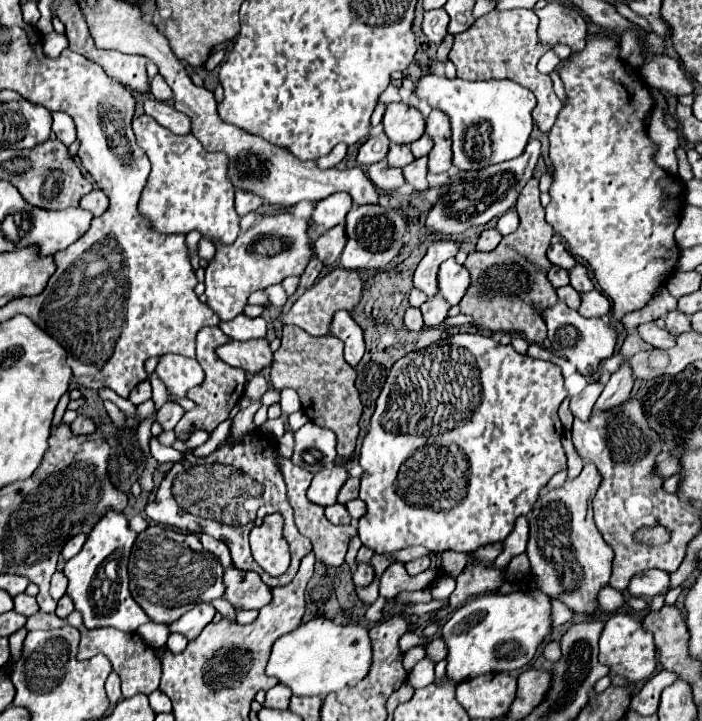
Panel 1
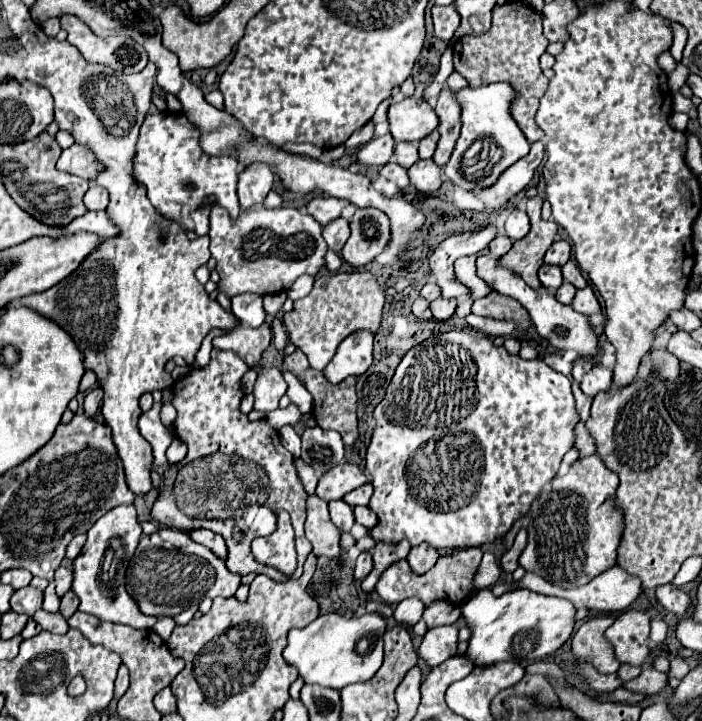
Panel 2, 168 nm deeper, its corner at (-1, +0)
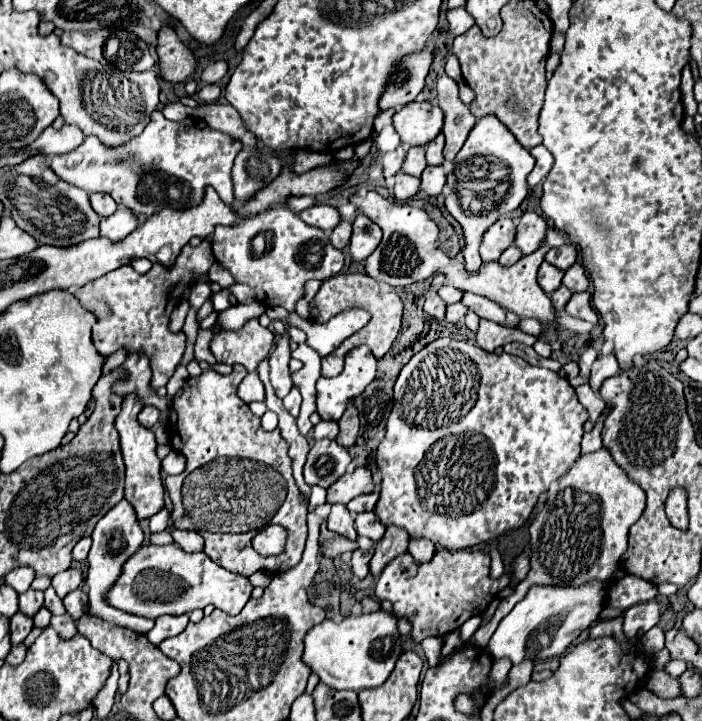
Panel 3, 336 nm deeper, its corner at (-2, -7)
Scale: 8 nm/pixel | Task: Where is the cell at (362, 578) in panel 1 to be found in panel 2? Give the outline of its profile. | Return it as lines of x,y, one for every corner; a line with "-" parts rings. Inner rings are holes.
361,553
355,561
355,579
361,581
365,579
373,569
373,559
371,559
371,553

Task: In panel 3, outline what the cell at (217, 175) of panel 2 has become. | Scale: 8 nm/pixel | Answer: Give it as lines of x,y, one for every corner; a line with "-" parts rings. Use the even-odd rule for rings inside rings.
156,110
144,132
118,148
104,148
96,136
86,136
86,140
72,152
46,156
46,160
54,174
68,184
78,186
88,194
106,192
116,200
116,204
130,208
136,214
152,216
164,206
198,206
206,186
214,186
218,196
226,204
232,204
234,192
230,170
240,150
242,144
238,140
234,140
230,134
212,130
200,118
172,122
164,118
160,110

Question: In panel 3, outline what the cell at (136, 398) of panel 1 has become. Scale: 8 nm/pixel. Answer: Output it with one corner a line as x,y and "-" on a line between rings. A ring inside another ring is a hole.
144,406
144,408
140,410
140,414
138,414
138,420
140,420
146,428
152,428
152,426
158,422
158,418
160,418
160,412
158,412
158,408
154,408
154,406

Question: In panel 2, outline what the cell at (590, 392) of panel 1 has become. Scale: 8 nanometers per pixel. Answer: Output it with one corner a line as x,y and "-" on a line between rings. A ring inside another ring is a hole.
593,365
585,375
583,375
583,381
581,381
581,391
587,395
587,397
595,397
597,393
605,393
605,389
611,389
611,371
603,365

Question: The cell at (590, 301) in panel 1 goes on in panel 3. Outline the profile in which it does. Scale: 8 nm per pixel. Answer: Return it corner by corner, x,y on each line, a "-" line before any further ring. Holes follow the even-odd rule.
590,292
572,294
572,298
566,304
566,312
570,316
578,316
578,318
590,322
590,324
598,322
598,314
596,314
596,310
592,308
592,302
590,302

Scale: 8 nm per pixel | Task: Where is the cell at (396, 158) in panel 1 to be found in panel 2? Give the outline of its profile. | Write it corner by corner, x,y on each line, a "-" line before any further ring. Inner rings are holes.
397,143
395,145
395,157
393,157
401,167
411,167
419,157
417,157
417,143

